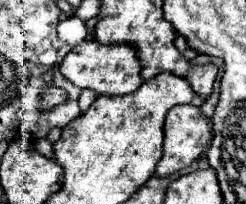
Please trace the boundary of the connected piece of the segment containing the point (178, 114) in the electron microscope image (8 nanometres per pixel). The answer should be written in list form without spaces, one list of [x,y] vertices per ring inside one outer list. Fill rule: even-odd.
[[[192,104],[174,106],[164,122],[164,156],[160,158],[154,176],[166,178],[166,176],[172,176],[178,170],[190,166],[194,160],[200,158],[202,152],[208,150],[210,142],[212,142],[212,128],[210,128],[208,120],[202,116],[200,108],[192,106]]]

